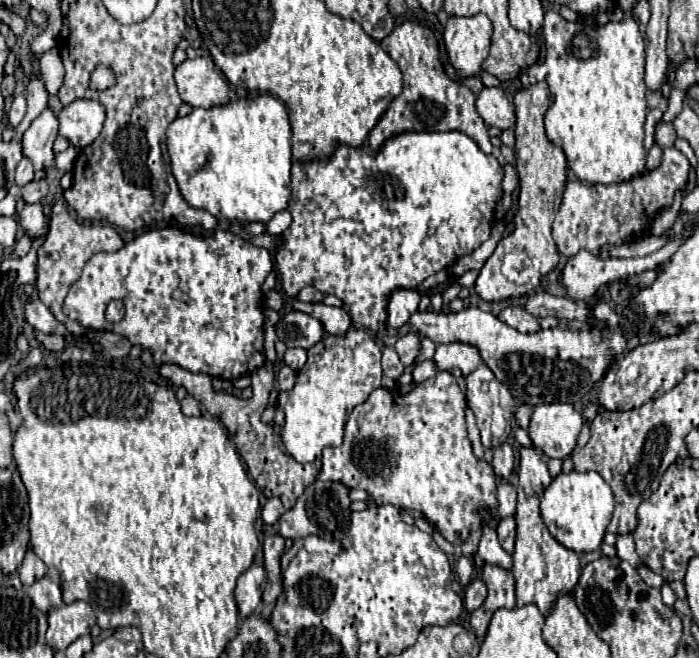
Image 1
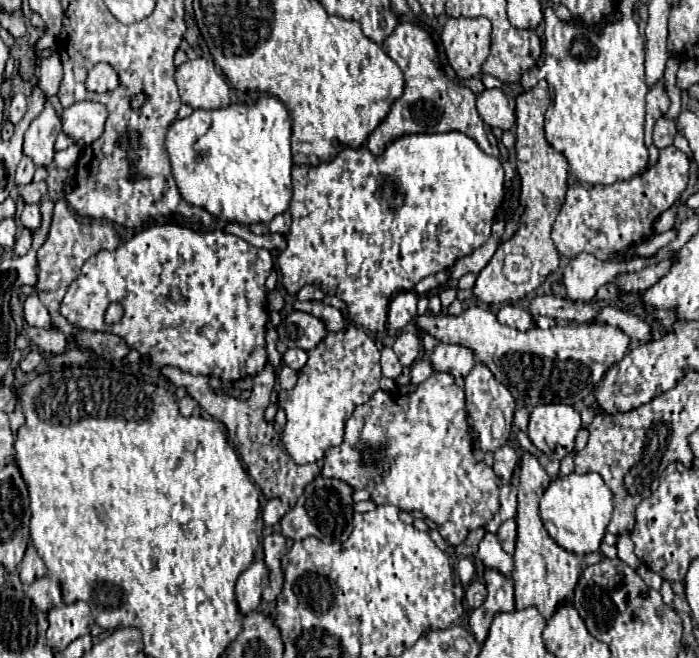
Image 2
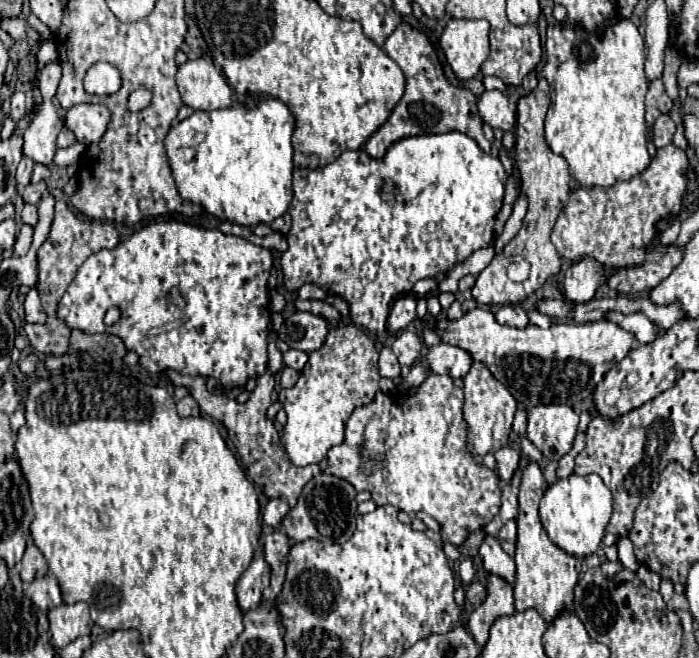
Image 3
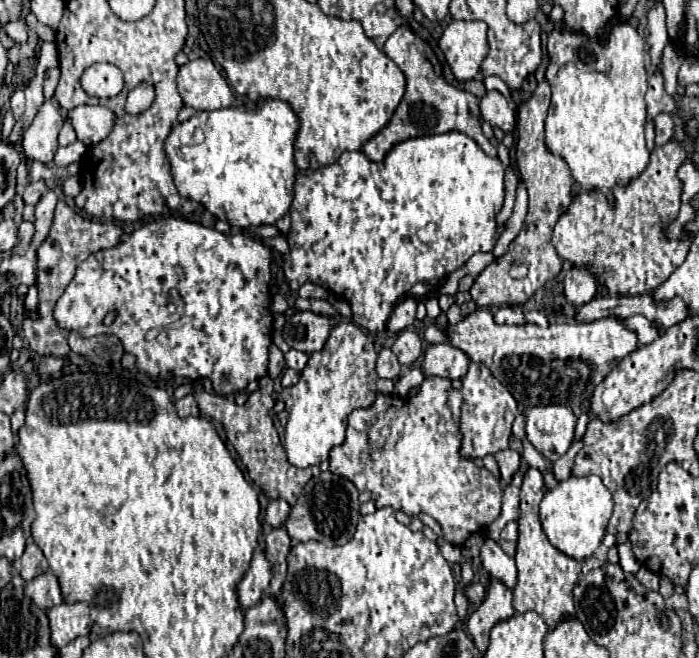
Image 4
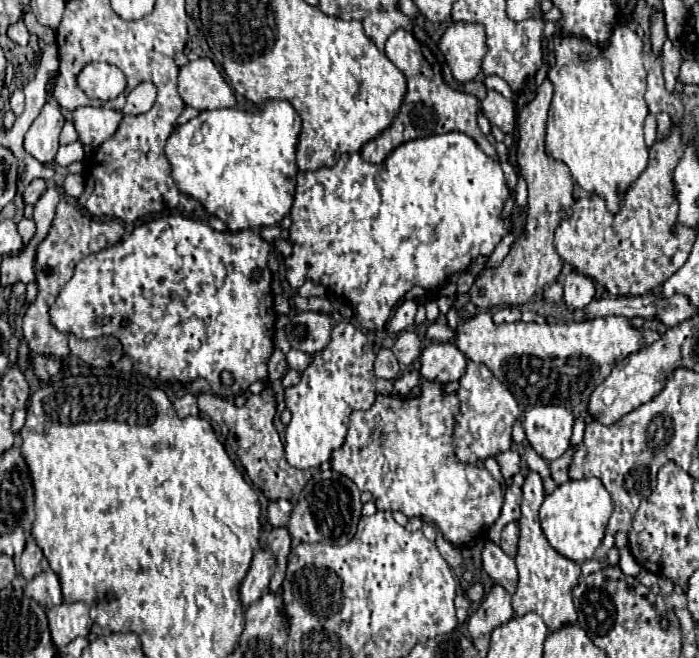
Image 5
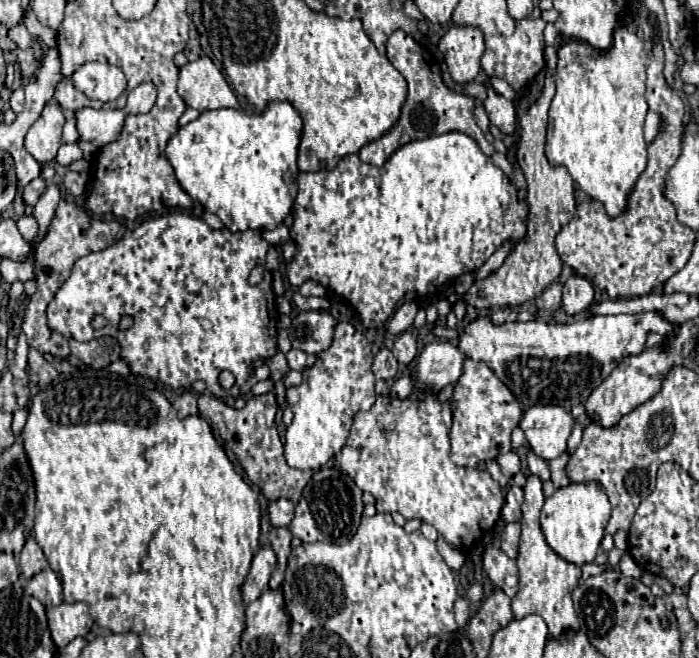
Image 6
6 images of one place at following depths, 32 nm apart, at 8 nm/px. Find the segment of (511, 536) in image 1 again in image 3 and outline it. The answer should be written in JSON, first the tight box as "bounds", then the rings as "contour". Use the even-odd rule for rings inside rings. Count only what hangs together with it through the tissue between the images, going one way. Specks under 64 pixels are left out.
{"bounds":[498,520,516,556],"contour":[[[510,520],[510,522],[506,522],[502,526],[500,536],[498,536],[498,542],[500,542],[502,550],[508,556],[514,556],[514,548],[516,548],[516,520]]]}

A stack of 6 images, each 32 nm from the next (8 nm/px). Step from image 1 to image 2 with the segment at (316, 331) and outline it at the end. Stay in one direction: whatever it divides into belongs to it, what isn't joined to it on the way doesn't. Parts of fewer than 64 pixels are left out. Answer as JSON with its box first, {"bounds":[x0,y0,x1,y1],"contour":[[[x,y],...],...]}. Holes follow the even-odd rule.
{"bounds":[278,312,326,352],"contour":[[[292,312],[278,326],[278,338],[288,348],[302,348],[306,352],[314,350],[326,334],[326,324],[308,312]]]}

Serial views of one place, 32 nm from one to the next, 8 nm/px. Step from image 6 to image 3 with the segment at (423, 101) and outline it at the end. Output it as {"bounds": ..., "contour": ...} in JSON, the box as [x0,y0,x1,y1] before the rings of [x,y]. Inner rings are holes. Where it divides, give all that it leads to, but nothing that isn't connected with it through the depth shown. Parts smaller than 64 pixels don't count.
{"bounds":[364,24,492,160],"contour":[[[400,24],[388,36],[384,50],[402,68],[402,72],[406,76],[406,92],[404,92],[402,100],[396,104],[396,108],[392,110],[392,116],[386,120],[386,124],[382,128],[378,128],[366,142],[364,150],[370,158],[376,158],[376,160],[382,158],[386,154],[386,150],[402,138],[422,136],[422,134],[442,134],[442,132],[450,132],[450,130],[458,130],[458,132],[474,138],[476,144],[486,154],[492,154],[492,144],[486,140],[486,136],[482,132],[482,118],[478,114],[478,98],[470,90],[456,88],[450,82],[446,82],[442,66],[438,62],[438,56],[434,52],[430,40],[424,34],[410,28],[410,24]]]}

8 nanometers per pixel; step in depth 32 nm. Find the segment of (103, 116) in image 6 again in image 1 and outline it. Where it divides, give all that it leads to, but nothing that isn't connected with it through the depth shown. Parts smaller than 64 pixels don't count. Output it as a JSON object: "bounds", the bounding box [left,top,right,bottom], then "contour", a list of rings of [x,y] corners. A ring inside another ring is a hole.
{"bounds":[58,100,106,148],"contour":[[[76,100],[58,114],[60,136],[68,138],[76,148],[92,144],[104,126],[106,108],[94,100]]]}

